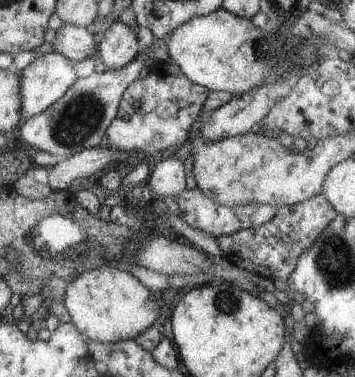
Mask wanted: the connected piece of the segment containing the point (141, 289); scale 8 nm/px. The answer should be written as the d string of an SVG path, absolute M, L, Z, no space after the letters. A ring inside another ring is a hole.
M106 265L77 273L67 284L62 301L78 331L107 344L135 340L158 319L156 295L131 273Z

